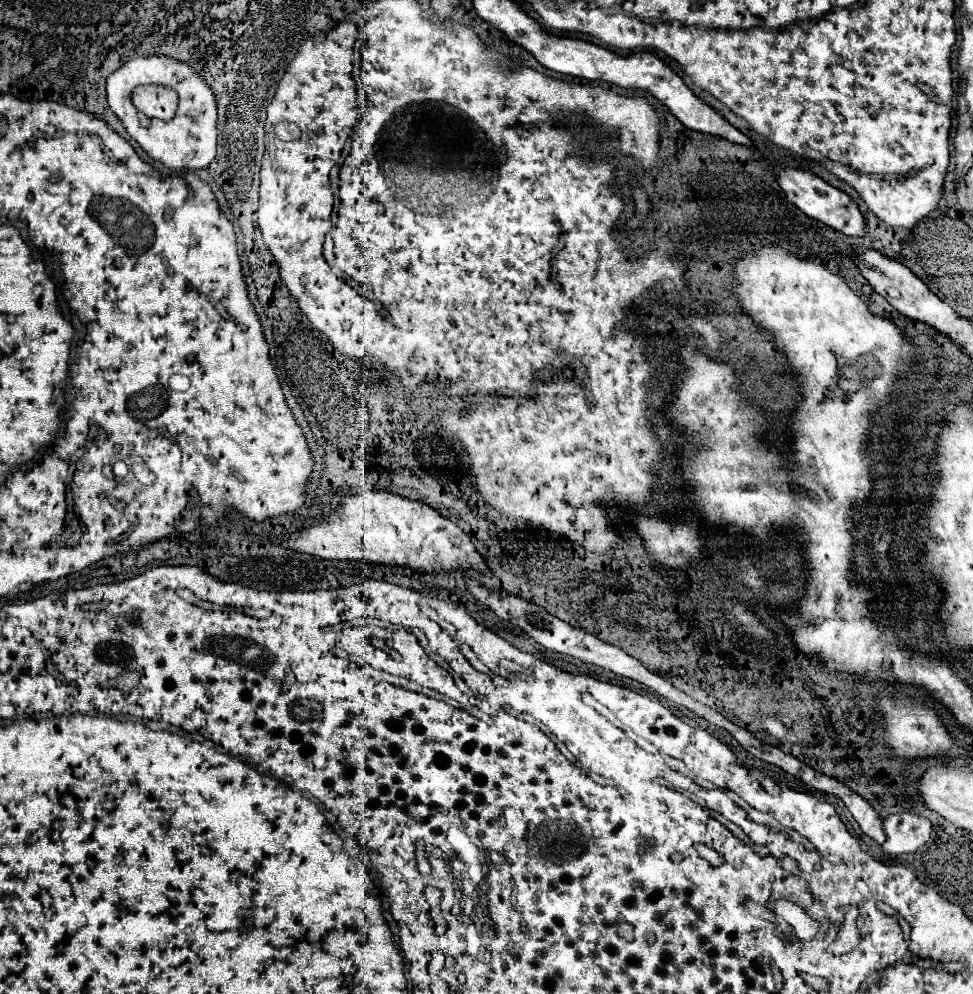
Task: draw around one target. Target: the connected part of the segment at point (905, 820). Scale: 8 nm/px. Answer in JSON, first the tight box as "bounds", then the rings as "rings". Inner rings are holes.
{"bounds":[883,812,933,854],"rings":[[[907,812],[887,816],[883,826],[889,842],[883,844],[883,850],[887,854],[915,852],[929,841],[933,831],[929,819]]]}

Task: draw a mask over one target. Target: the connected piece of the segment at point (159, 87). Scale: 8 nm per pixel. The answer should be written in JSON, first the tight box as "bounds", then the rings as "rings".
{"bounds":[131,84,177,122],"rings":[[[163,84],[137,86],[131,94],[131,100],[135,108],[149,118],[169,122],[177,114],[177,94],[173,88]]]}

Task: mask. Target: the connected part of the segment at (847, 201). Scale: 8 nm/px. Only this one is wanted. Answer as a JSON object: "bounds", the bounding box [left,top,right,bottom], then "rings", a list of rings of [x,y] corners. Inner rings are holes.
{"bounds":[775,168,867,236],"rings":[[[777,168],[775,170],[779,174],[779,186],[783,188],[785,196],[789,198],[791,204],[795,204],[803,214],[811,216],[813,220],[845,234],[845,236],[865,236],[867,234],[867,224],[865,218],[859,210],[859,206],[853,202],[853,198],[837,188],[833,188],[831,184],[827,184],[825,180],[821,180],[819,176],[805,172],[805,170],[793,170],[793,168]]]}

